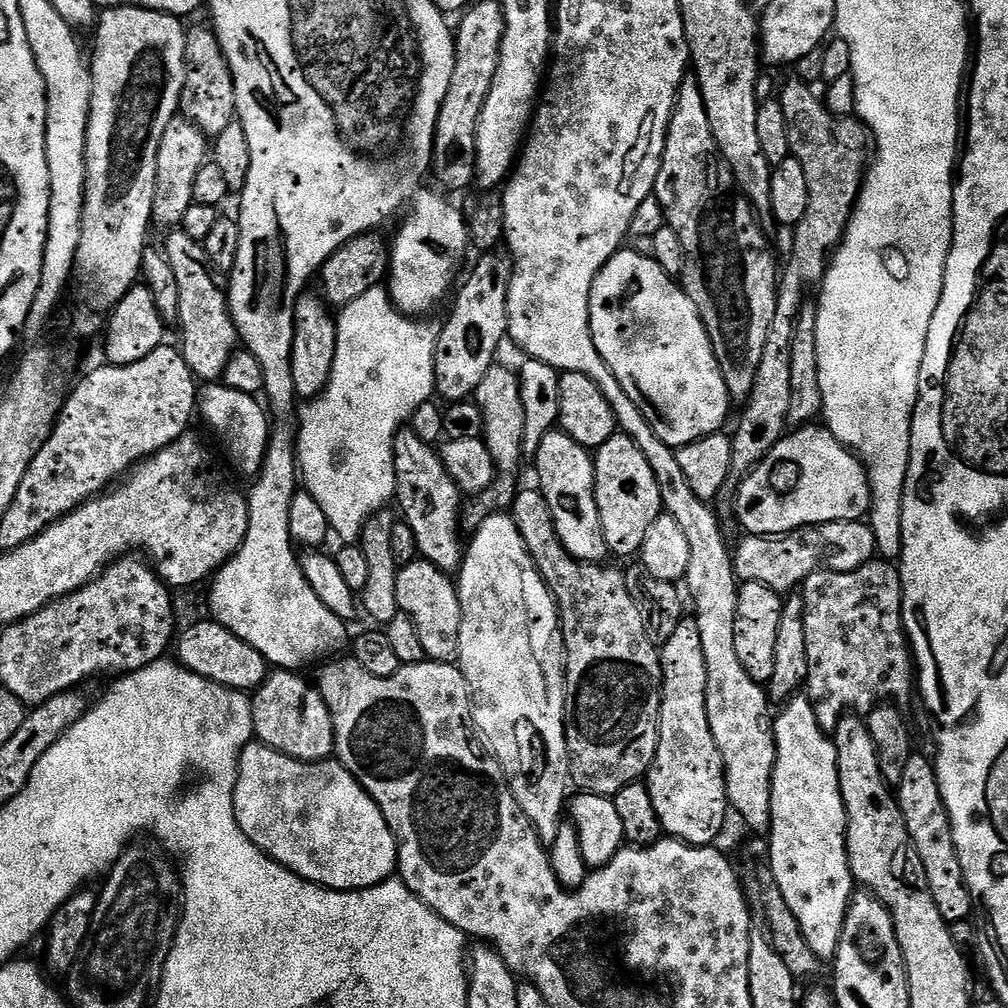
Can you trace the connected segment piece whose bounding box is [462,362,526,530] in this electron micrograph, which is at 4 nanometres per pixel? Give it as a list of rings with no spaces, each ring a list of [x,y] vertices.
[[[503,362],[492,364],[486,378],[478,382],[474,402],[482,410],[484,419],[482,439],[493,456],[499,476],[485,492],[471,501],[473,504],[469,508],[467,505],[462,516],[462,524],[465,529],[469,528],[469,530],[479,528],[487,516],[494,516],[501,510],[511,509],[512,503],[516,501],[518,485],[516,485],[515,472],[520,468],[520,460],[525,459],[524,435],[526,434],[526,406],[523,405],[523,392],[517,369],[507,368]]]

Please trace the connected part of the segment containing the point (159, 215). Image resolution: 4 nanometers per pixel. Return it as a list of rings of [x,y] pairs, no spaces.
[[[177,118],[166,126],[166,134],[162,134],[162,146],[158,150],[158,174],[154,190],[154,206],[152,219],[164,230],[172,230],[183,225],[186,210],[194,202],[194,182],[198,179],[198,170],[210,160],[210,140],[197,124]]]

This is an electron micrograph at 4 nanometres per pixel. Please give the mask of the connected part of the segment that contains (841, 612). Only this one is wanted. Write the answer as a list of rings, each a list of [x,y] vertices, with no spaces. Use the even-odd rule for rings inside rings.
[[[876,558],[853,572],[822,571],[810,574],[802,585],[806,618],[806,694],[815,707],[815,717],[825,732],[833,733],[847,712],[866,714],[881,700],[906,708],[916,692],[916,671],[904,630],[899,571]]]

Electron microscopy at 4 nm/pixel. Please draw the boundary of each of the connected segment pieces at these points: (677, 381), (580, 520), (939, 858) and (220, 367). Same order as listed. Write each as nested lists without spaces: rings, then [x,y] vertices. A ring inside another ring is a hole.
[[[621,250],[602,266],[590,290],[590,326],[598,354],[602,354],[614,378],[622,382],[622,390],[646,414],[650,426],[654,426],[654,434],[662,442],[677,449],[725,427],[730,397],[706,326],[683,287],[667,276],[651,256]]]
[[[553,430],[546,434],[546,438],[542,438],[534,463],[540,471],[538,490],[550,506],[550,514],[554,518],[562,546],[566,546],[574,558],[585,560],[587,564],[607,561],[610,553],[606,546],[606,534],[602,530],[602,518],[598,514],[593,453],[574,442],[574,438],[567,436],[563,430]]]
[[[919,754],[909,756],[902,769],[902,778],[894,786],[894,795],[902,810],[902,818],[906,822],[908,838],[912,846],[918,868],[924,871],[923,883],[928,889],[930,898],[934,898],[934,906],[938,906],[938,914],[949,926],[954,922],[969,919],[974,912],[972,889],[966,886],[964,865],[958,862],[958,850],[954,846],[952,823],[944,805],[944,799],[938,786],[936,765]]]
[[[183,230],[169,231],[167,236],[166,255],[178,280],[178,327],[180,326],[180,336],[184,339],[184,357],[197,381],[223,381],[224,372],[238,351],[236,323],[228,309],[225,273],[219,272],[214,262],[210,262],[210,254],[206,254],[201,241],[190,238],[190,234]]]

